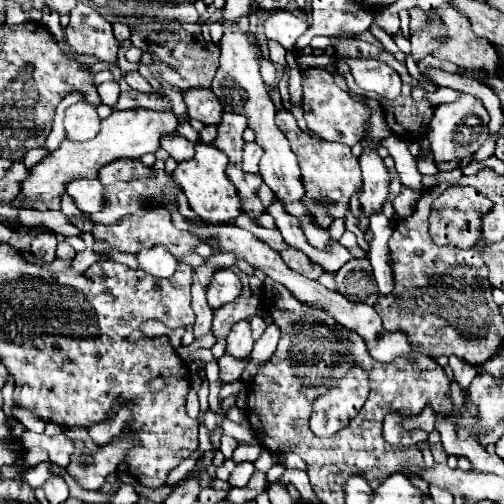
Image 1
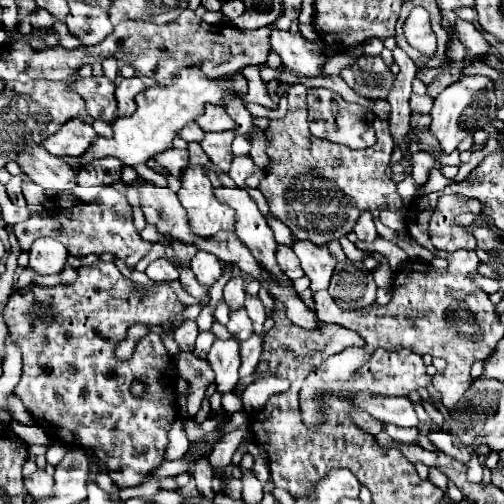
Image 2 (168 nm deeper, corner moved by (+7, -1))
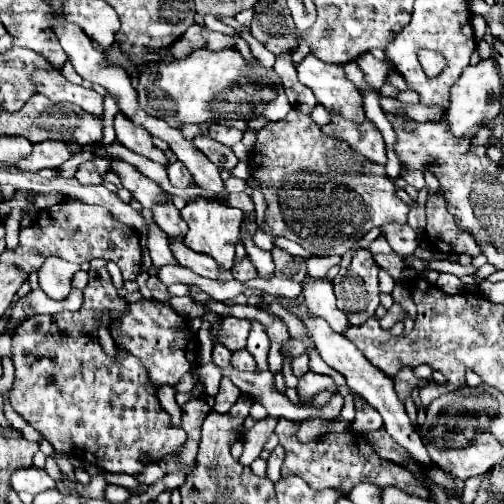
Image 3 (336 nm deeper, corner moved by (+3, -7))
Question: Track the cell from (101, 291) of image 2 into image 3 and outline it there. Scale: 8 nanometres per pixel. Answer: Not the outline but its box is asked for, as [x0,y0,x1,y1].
[10,268,186,476]

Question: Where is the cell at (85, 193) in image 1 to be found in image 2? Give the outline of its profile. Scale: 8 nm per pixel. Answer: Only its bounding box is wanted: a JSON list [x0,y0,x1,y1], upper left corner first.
[16,146,76,190]

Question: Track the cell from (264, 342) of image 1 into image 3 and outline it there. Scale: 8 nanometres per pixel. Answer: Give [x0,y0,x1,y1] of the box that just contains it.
[232,350,256,372]

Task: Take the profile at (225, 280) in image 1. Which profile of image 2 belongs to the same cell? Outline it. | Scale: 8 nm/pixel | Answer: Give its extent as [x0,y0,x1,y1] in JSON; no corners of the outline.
[190,250,222,286]

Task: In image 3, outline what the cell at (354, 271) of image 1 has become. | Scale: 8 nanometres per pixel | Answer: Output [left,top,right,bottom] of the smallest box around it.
[332,248,380,324]

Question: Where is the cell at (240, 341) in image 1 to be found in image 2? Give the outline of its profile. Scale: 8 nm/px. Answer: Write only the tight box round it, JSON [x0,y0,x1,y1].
[208,338,240,394]

